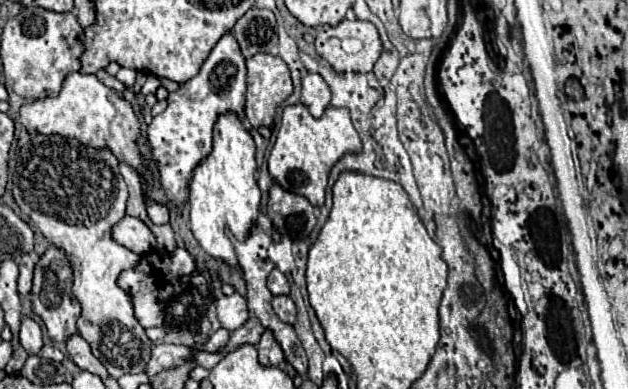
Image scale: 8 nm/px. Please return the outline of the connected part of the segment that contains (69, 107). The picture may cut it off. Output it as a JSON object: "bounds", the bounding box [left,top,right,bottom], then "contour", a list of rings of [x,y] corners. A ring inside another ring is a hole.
{"bounds":[19,73,147,173],"contour":[[[69,73],[63,81],[59,95],[21,105],[19,119],[29,133],[57,133],[63,137],[77,139],[89,147],[109,147],[121,163],[131,165],[139,173],[147,171],[135,143],[139,137],[139,121],[133,113],[133,107],[113,89],[105,87],[95,75]]]}

